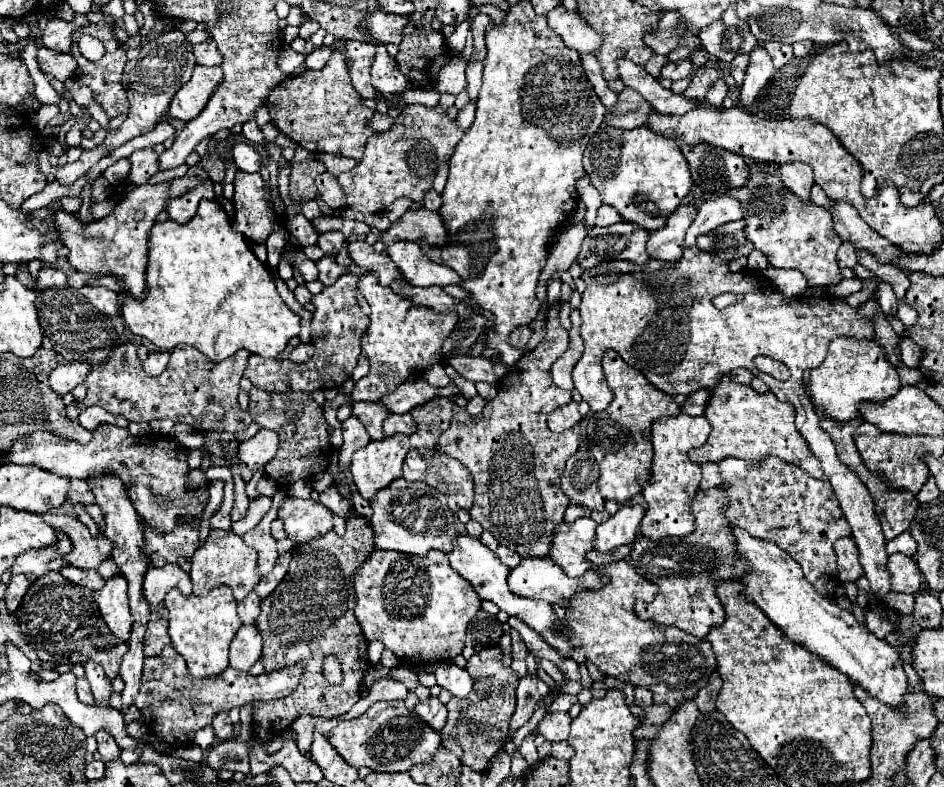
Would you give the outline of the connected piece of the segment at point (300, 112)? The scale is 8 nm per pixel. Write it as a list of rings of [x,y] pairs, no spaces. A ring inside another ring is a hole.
[[[336,50],[330,58],[330,62],[322,68],[322,70],[306,70],[300,76],[288,76],[286,80],[282,80],[268,96],[266,106],[270,110],[270,118],[272,124],[286,134],[290,140],[294,140],[298,146],[306,148],[308,152],[338,152],[344,154],[348,158],[354,158],[356,162],[360,162],[362,154],[364,154],[364,144],[366,140],[374,134],[374,130],[368,126],[370,116],[374,114],[372,108],[362,106],[360,104],[360,96],[358,92],[354,92],[348,72],[346,72],[346,58]]]

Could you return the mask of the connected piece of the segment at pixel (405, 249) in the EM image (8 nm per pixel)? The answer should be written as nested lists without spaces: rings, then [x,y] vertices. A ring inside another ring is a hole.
[[[400,240],[388,248],[388,256],[396,262],[406,280],[414,286],[448,286],[458,284],[458,274],[444,264],[436,264],[422,256],[416,242]]]

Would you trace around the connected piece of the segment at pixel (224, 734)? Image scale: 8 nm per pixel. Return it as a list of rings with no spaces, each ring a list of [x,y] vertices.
[[[218,712],[216,716],[214,716],[214,720],[212,720],[212,728],[214,728],[214,734],[218,736],[218,738],[230,738],[232,736],[232,732],[234,732],[234,726],[232,726],[232,722],[230,722],[230,716],[228,716],[228,712]]]

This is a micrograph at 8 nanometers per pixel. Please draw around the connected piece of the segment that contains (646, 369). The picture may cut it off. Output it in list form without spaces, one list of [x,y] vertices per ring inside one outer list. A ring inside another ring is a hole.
[[[686,248],[682,258],[676,262],[662,262],[658,268],[652,270],[652,266],[636,266],[636,270],[632,272],[600,272],[602,268],[592,268],[586,270],[582,274],[582,280],[586,284],[584,292],[582,292],[582,302],[580,302],[580,316],[582,316],[582,326],[580,326],[580,334],[584,340],[584,354],[582,358],[576,362],[574,370],[572,370],[572,378],[574,378],[574,388],[582,394],[582,400],[590,404],[590,408],[594,412],[604,410],[610,404],[612,394],[592,394],[592,388],[598,386],[600,382],[600,360],[604,356],[606,350],[616,350],[622,360],[630,366],[636,366],[636,370],[640,370],[654,388],[658,388],[664,394],[692,394],[696,390],[702,388],[710,388],[710,384],[716,384],[718,378],[722,374],[728,374],[736,368],[748,368],[750,372],[754,372],[754,376],[758,376],[764,384],[768,384],[770,392],[776,394],[778,400],[788,402],[796,408],[796,428],[800,432],[800,436],[808,442],[812,454],[818,458],[822,470],[826,472],[828,482],[832,484],[840,506],[844,510],[844,516],[852,528],[852,538],[860,550],[860,564],[864,568],[864,574],[870,582],[872,592],[882,598],[890,592],[890,584],[892,584],[892,576],[886,568],[886,538],[882,536],[882,526],[880,520],[876,516],[874,510],[874,502],[870,498],[868,488],[862,484],[862,480],[856,476],[856,472],[852,472],[846,464],[842,464],[836,456],[836,448],[834,442],[830,440],[830,436],[818,426],[818,416],[812,410],[810,400],[806,398],[804,392],[804,384],[802,384],[802,374],[804,370],[816,368],[818,364],[822,364],[822,360],[826,358],[828,352],[828,342],[834,336],[854,336],[854,338],[874,338],[874,326],[866,324],[866,320],[862,320],[862,316],[858,316],[858,312],[854,308],[850,308],[846,302],[838,300],[836,296],[824,296],[818,304],[804,304],[804,302],[792,302],[792,304],[784,304],[782,302],[782,294],[778,290],[774,290],[772,286],[768,286],[770,282],[758,274],[758,272],[750,272],[750,270],[742,270],[742,272],[730,272],[726,264],[716,264],[714,256],[710,252],[704,252],[700,248]],[[724,292],[736,292],[742,294],[744,300],[724,308],[724,310],[716,310],[710,302],[710,298],[724,294]],[[758,354],[766,354],[774,360],[780,360],[788,366],[790,370],[790,380],[780,382],[774,380],[772,376],[758,372],[754,366],[754,356]]]

